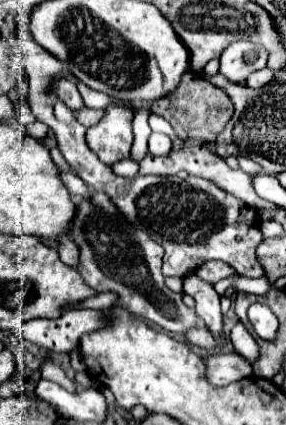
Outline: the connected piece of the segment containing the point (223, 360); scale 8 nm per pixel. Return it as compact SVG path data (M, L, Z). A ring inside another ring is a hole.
M238 353L208 355L204 361L206 361L206 367L208 367L210 383L214 383L218 387L246 379L254 373L252 365L244 357L240 357Z

